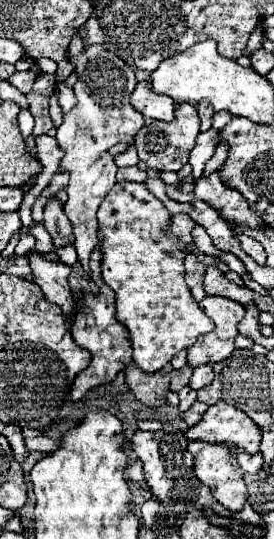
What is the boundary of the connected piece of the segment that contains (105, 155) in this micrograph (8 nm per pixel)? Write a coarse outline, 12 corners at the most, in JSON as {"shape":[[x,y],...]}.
{"shape":[[102,44],[70,58],[76,106],[56,140],[78,262],[90,276],[96,210],[132,142],[134,68]]}

